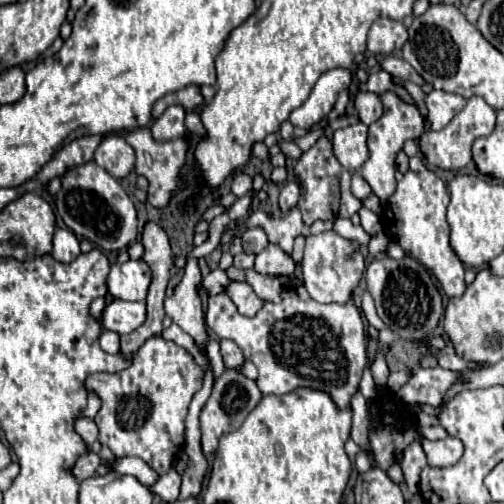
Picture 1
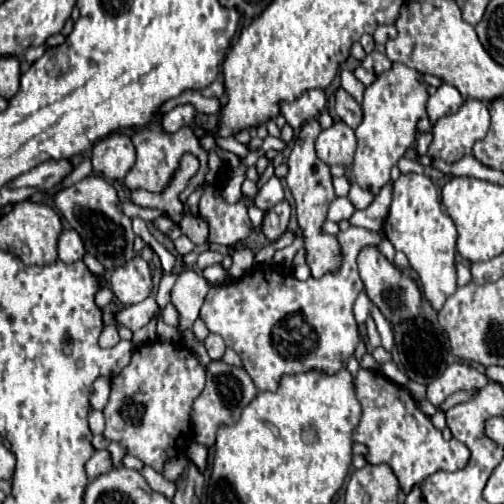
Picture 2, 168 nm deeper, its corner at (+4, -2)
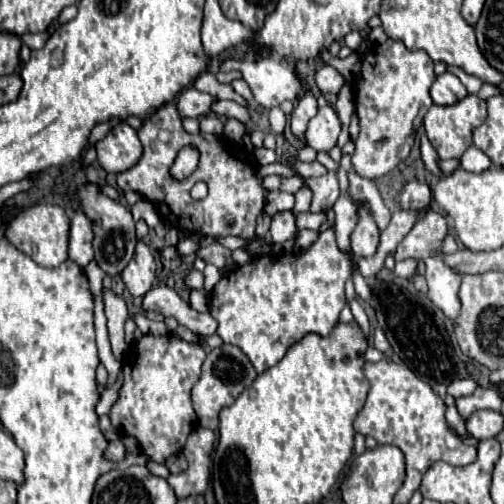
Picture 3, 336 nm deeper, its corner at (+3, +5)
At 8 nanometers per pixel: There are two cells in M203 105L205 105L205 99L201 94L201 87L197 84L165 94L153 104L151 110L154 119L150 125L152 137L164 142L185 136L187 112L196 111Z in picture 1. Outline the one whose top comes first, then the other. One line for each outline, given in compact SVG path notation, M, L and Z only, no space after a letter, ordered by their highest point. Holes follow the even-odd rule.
M192 84L186 86L183 90L165 94L164 97L159 98L158 101L153 104L151 110L153 119L158 119L168 106L173 105L183 106L187 112L193 112L196 111L197 108L203 107L203 105L205 105L205 99L201 94L201 87L197 84Z
M168 106L164 113L153 120L151 127L152 137L160 142L176 140L185 136L187 129L185 116L187 110L183 106Z

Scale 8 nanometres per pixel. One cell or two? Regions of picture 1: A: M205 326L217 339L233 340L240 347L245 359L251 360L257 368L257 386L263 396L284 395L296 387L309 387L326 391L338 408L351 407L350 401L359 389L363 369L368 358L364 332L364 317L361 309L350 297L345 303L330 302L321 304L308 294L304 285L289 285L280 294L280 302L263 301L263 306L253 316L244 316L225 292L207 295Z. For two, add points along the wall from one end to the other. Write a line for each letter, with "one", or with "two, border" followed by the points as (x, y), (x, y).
A: one

